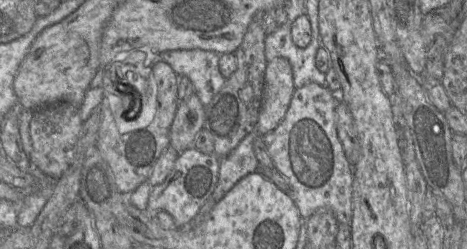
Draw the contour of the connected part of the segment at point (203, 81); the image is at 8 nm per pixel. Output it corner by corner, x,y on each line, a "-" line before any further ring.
201,49
173,50
166,59
162,59
178,76
189,78
195,94
204,106
207,106
215,96
210,82
211,63
207,60
212,52

